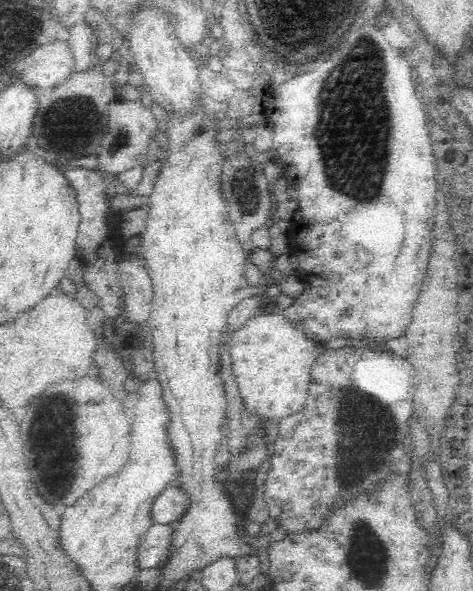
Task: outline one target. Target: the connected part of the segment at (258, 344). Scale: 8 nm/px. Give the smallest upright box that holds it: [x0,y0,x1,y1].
[229,313,322,422]

